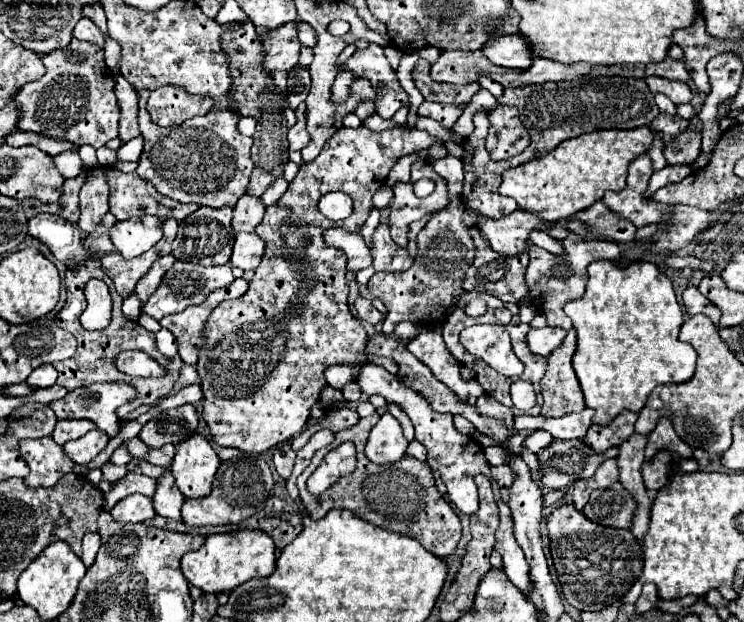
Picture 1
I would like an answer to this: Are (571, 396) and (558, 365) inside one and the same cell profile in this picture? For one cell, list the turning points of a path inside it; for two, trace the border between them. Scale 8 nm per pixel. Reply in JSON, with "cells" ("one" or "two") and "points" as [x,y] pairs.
{"cells":"one","points":[[553,381]]}

